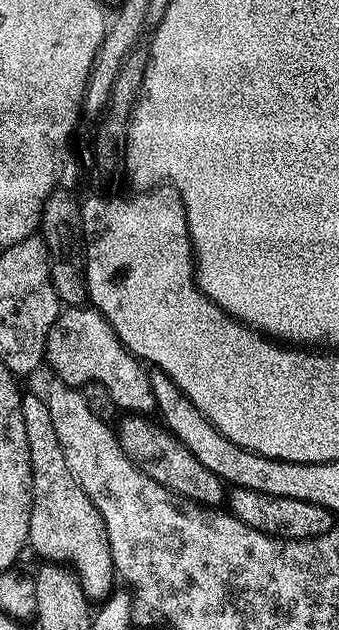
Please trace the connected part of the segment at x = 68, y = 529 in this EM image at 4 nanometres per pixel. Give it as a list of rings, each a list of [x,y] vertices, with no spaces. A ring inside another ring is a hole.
[[[44,396],[21,398],[23,427],[27,431],[27,451],[33,476],[33,502],[28,544],[46,562],[64,565],[72,570],[90,602],[101,603],[114,592],[115,570],[107,527],[103,515],[79,487],[63,459],[63,447],[51,427],[51,411],[47,411]]]

